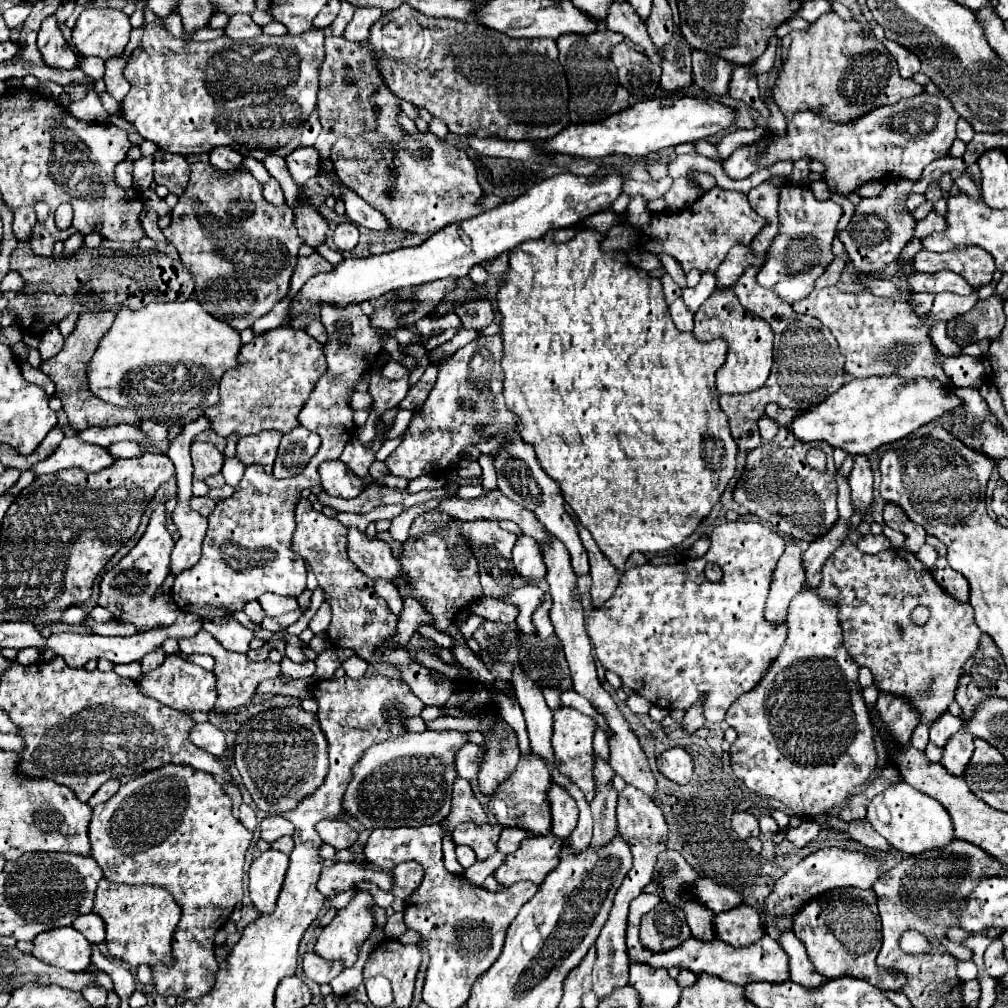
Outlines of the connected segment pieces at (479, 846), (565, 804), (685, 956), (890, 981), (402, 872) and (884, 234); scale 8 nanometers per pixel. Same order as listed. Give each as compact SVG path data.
M464 823L464 825L454 827L452 837L454 837L456 845L470 845L474 849L478 861L486 861L496 851L500 831L502 831L500 825Z
M552 785L548 789L548 801L550 801L550 815L552 815L552 835L566 839L572 829L576 827L578 819L578 807L576 801L564 793L564 787Z
M638 895L632 903L630 903L630 915L628 915L628 937L626 937L626 943L628 943L628 955L636 961L642 961L642 963L648 963L652 967L680 967L680 969L690 969L694 973L708 973L708 975L716 975L728 983L738 983L738 985L748 985L748 983L754 983L754 981L768 981L768 983L786 983L790 979L788 975L788 955L786 951L780 947L778 941L774 941L772 937L764 935L762 939L758 939L754 945L750 947L732 947L728 943L718 943L718 941L712 941L712 943L706 943L706 941L698 941L698 939L688 939L684 941L684 945L672 949L672 951L666 951L666 953L650 953L648 949L644 949L640 945L640 939L638 939L638 928L640 927L640 920L642 916L650 912L656 905L661 902L658 895Z
M842 887L840 891L828 891L816 899L804 903L794 915L794 933L806 945L808 957L814 967L828 979L838 975L850 975L864 979L878 989L902 989L904 977L898 971L876 965L880 951L880 915L876 895L872 889Z
M406 861L406 863L396 865L392 871L396 875L392 895L404 901L408 900L412 891L416 891L416 887L420 885L420 879L424 877L424 869L416 861Z
M940 159L934 161L932 165L928 165L928 169L924 169L922 179L920 181L908 181L908 179L894 179L890 183L886 183L884 191L876 197L862 197L860 203L854 209L854 215L848 223L846 229L838 231L838 239L844 243L852 265L856 267L856 271L866 273L866 275L880 275L890 263L894 263L902 251L902 247L914 237L914 217L912 213L906 209L904 201L908 197L908 193L916 191L916 193L924 193L926 187L938 179L938 175L944 173L952 173L952 171L962 171L966 167L966 163L962 159Z

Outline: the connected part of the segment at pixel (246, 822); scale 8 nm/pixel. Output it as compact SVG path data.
M246 803L240 805L240 823L242 823L248 831L254 831L254 827L256 827L256 813L254 813L254 809L252 809L250 805L246 805Z

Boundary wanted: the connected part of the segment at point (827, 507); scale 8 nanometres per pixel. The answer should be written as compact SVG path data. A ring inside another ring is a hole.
M766 413L760 417L760 433L762 445L746 453L746 467L736 483L734 501L758 519L772 523L778 533L812 543L838 519L834 479L836 465L832 459L832 447L828 447L828 443L800 443L800 439L796 439L788 427L778 425ZM810 447L820 447L826 453L828 463L824 471L808 465L806 451Z

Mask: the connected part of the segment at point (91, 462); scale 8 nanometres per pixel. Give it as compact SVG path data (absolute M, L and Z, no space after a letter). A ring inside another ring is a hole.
M74 435L74 437L64 437L58 449L44 461L38 461L34 467L30 467L30 471L34 471L36 475L44 475L44 473L58 473L60 469L68 467L80 467L88 473L96 473L108 467L112 461L114 457L108 453L108 449L86 443Z

